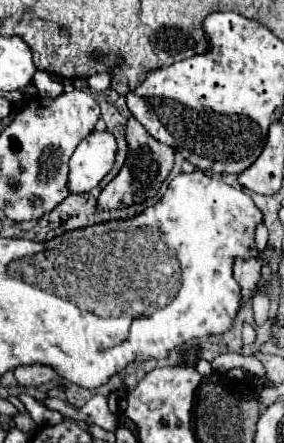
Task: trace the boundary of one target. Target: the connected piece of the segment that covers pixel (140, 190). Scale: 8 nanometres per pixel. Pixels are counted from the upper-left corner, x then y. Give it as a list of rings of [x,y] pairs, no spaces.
[[[129,119],[127,123],[127,143],[129,143],[129,155],[119,171],[119,175],[101,191],[97,199],[97,207],[103,211],[113,211],[113,209],[125,209],[129,205],[141,205],[149,203],[155,199],[155,195],[161,189],[161,183],[167,179],[167,175],[173,169],[173,149],[165,143],[159,143],[153,139],[143,125],[137,119]]]

